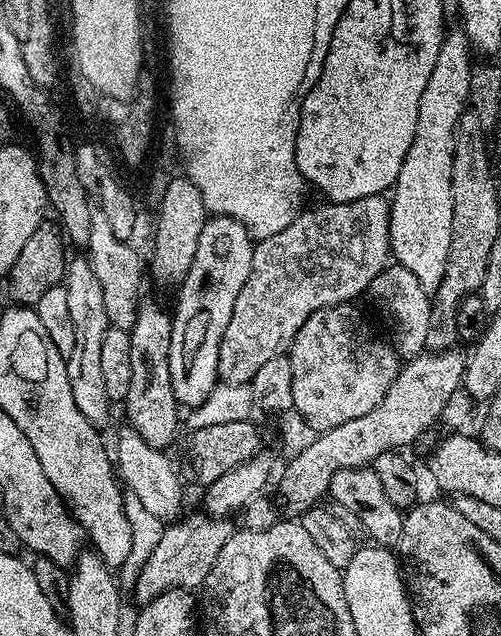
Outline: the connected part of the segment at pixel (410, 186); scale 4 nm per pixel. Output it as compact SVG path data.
M446 30L437 44L435 65L429 68L423 97L419 97L419 117L413 122L411 149L407 149L403 169L399 169L397 182L391 188L389 209L389 250L392 258L400 266L411 269L419 285L423 285L423 293L430 296L439 289L439 281L443 281L447 253L451 253L451 161L455 161L455 133L459 117L467 110L469 82L475 66L469 38L464 30L453 30Z

